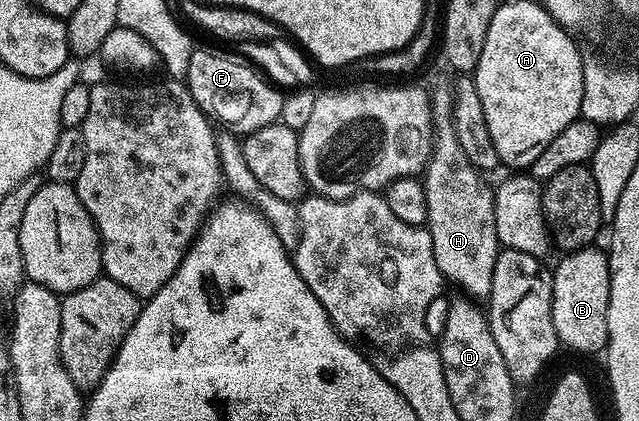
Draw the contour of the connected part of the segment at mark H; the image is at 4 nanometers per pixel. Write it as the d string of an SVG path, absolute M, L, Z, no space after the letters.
M440 86L430 94L432 105L432 154L428 164L422 171L422 181L426 192L428 205L428 220L426 229L430 232L434 244L434 260L438 264L440 273L449 283L452 282L460 290L465 290L467 297L472 300L487 299L494 284L494 266L501 252L498 240L498 228L494 222L494 202L496 196L493 187L484 183L485 175L477 170L470 160L466 160L466 152L462 152L462 144L458 144L458 132L452 123L453 91Z

